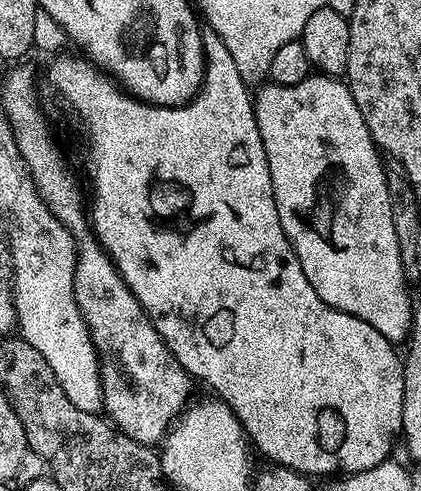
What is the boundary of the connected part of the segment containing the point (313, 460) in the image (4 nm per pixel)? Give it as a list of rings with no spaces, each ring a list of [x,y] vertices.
[[[209,27],[201,28],[200,38],[202,39],[202,47],[204,48],[204,81],[200,85],[200,89],[191,101],[184,105],[150,105],[143,101],[136,100],[131,93],[125,93],[119,85],[116,84],[113,78],[107,73],[96,68],[87,57],[76,55],[77,57],[64,57],[65,55],[56,55],[51,58],[52,66],[48,69],[48,85],[56,92],[56,97],[80,120],[80,125],[84,128],[84,137],[88,140],[88,177],[92,180],[92,193],[90,189],[90,228],[96,235],[96,240],[103,245],[108,256],[111,257],[116,264],[117,271],[122,275],[122,279],[126,283],[126,287],[130,287],[132,294],[138,299],[140,306],[144,308],[144,315],[151,321],[154,328],[158,331],[158,335],[162,335],[162,339],[166,343],[166,347],[171,353],[176,356],[178,363],[182,363],[182,367],[190,374],[197,382],[205,381],[210,388],[213,389],[215,396],[219,400],[225,401],[230,407],[230,411],[234,411],[234,415],[240,420],[240,425],[244,429],[245,435],[249,442],[254,446],[255,452],[261,453],[264,457],[269,457],[273,466],[284,466],[287,469],[292,469],[296,473],[303,475],[313,475],[312,473],[336,473],[332,475],[347,475],[349,473],[357,473],[358,471],[366,471],[370,467],[374,467],[378,463],[389,460],[392,449],[392,444],[397,444],[398,438],[401,436],[400,428],[402,427],[402,383],[404,382],[404,366],[402,364],[401,354],[395,353],[393,342],[387,341],[381,333],[374,331],[374,327],[370,327],[370,323],[366,323],[362,319],[358,319],[354,315],[350,315],[346,311],[338,311],[334,307],[330,307],[318,295],[318,291],[314,291],[314,287],[310,287],[310,279],[306,279],[306,271],[302,271],[302,263],[298,263],[298,255],[294,251],[294,247],[290,243],[290,239],[286,235],[286,231],[282,231],[282,223],[278,219],[278,207],[274,199],[274,187],[270,179],[270,167],[266,163],[266,151],[262,147],[262,135],[258,135],[258,123],[256,122],[256,110],[254,108],[254,97],[250,92],[250,85],[244,81],[241,72],[238,71],[237,64],[234,63],[233,56],[230,55],[229,48],[222,39],[218,37],[214,30]]]

